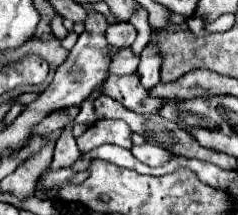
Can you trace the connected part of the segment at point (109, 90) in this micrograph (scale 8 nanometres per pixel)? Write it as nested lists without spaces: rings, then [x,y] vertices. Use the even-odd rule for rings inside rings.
[[[109,75],[103,87],[103,93],[111,99],[119,101],[123,107],[135,111],[135,113],[153,113],[157,115],[163,99],[151,97],[147,89],[141,89],[137,75],[125,75],[125,77],[113,77]]]

